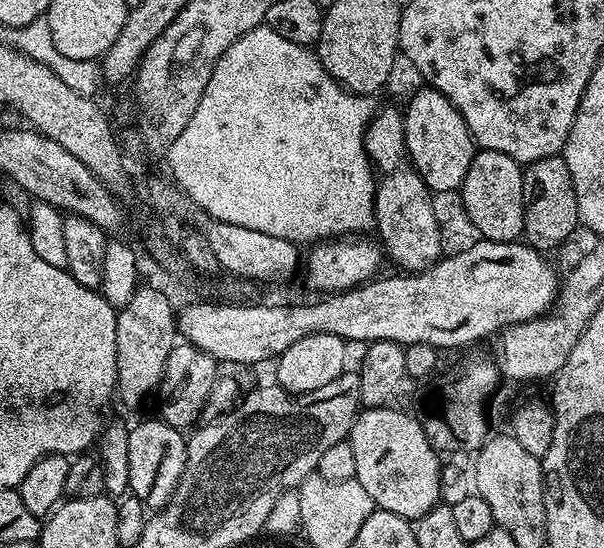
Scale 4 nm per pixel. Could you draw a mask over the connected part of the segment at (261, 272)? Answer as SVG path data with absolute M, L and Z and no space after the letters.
M215 221L203 224L202 230L210 243L210 248L214 249L221 268L229 276L263 285L263 283L284 283L299 267L301 270L301 248L290 241L282 241L282 237L270 237L270 233L258 233L255 229L246 229L242 225Z

